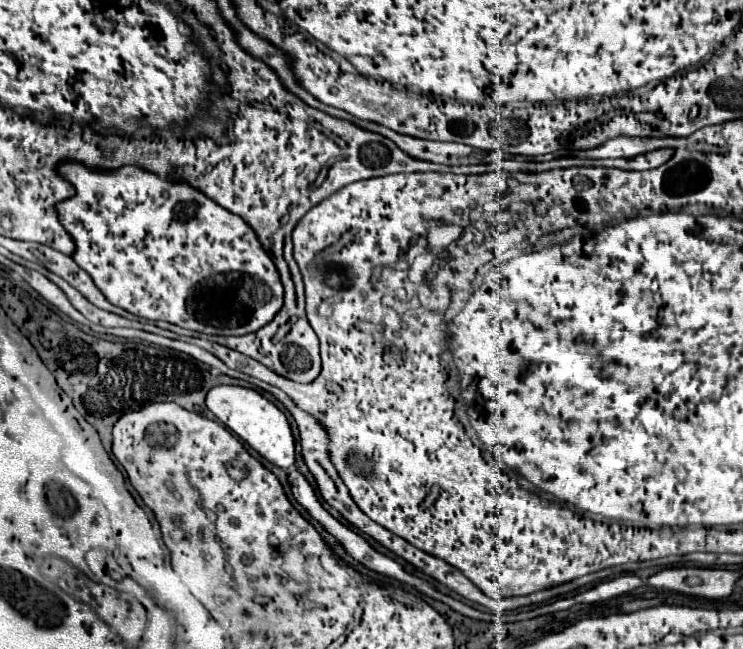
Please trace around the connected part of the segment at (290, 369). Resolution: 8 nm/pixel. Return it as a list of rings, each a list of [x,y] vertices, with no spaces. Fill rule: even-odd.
[[[297,293],[297,311],[293,313],[293,317],[295,317],[295,321],[289,325],[289,331],[281,339],[277,339],[277,329],[281,327],[281,321],[279,321],[281,317],[273,319],[267,327],[261,327],[259,331],[249,333],[249,335],[241,335],[241,337],[209,335],[205,339],[221,343],[225,347],[231,347],[243,355],[249,355],[249,357],[257,359],[259,363],[263,363],[265,367],[269,367],[271,371],[275,371],[287,379],[295,379],[299,383],[309,383],[309,379],[315,379],[321,371],[321,355],[319,355],[319,339],[305,315],[305,297],[299,293]]]

